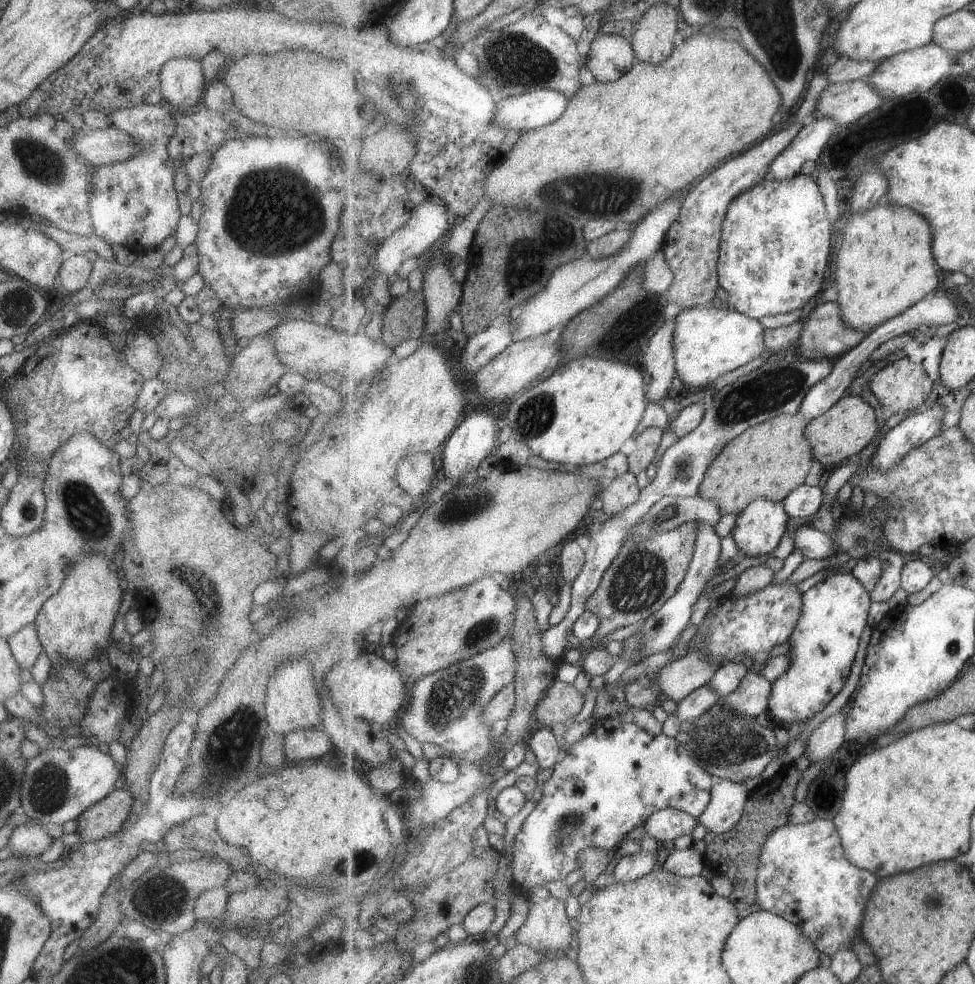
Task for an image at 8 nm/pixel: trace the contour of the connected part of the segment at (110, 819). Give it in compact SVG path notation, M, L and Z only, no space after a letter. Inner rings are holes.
M113 789L105 798L86 808L77 818L81 843L101 840L121 831L121 824L131 814L133 796L129 790Z

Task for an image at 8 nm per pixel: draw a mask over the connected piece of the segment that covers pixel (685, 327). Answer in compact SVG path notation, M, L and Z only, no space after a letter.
M729 305L695 306L683 309L675 322L676 370L685 386L716 388L721 377L740 370L760 358L768 347L766 329L759 319L750 318Z

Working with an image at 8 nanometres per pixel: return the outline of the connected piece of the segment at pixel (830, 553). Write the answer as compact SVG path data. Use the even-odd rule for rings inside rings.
M805 523L794 531L794 547L799 548L804 559L823 559L837 557L838 544L829 533Z

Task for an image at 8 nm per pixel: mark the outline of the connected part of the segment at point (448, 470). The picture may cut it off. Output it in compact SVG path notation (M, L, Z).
M485 410L471 412L446 442L445 478L455 485L461 476L479 468L479 464L497 448L500 426Z

